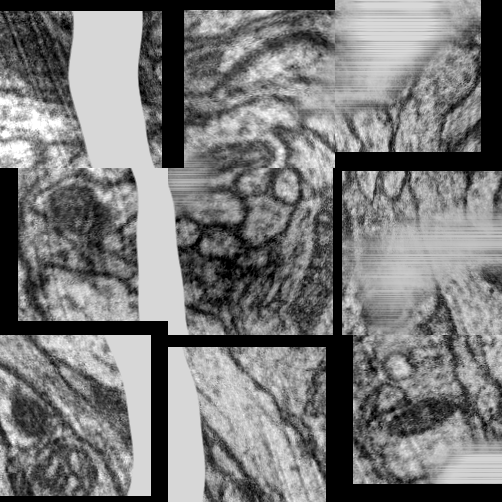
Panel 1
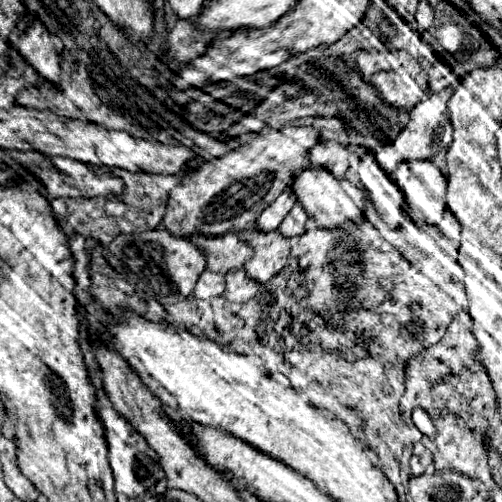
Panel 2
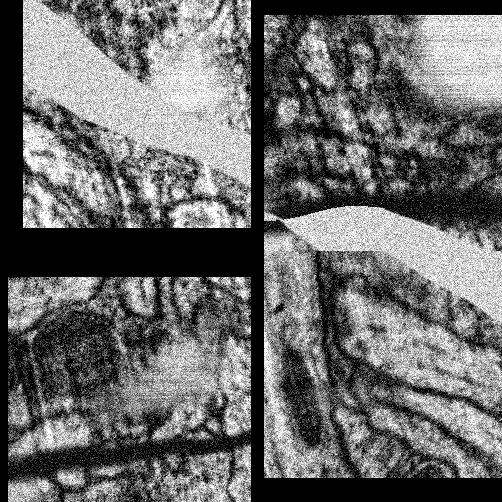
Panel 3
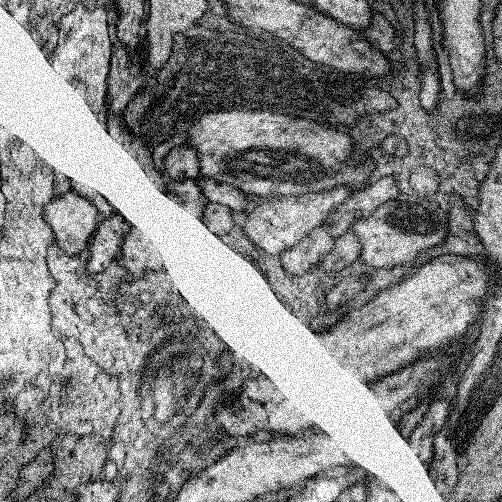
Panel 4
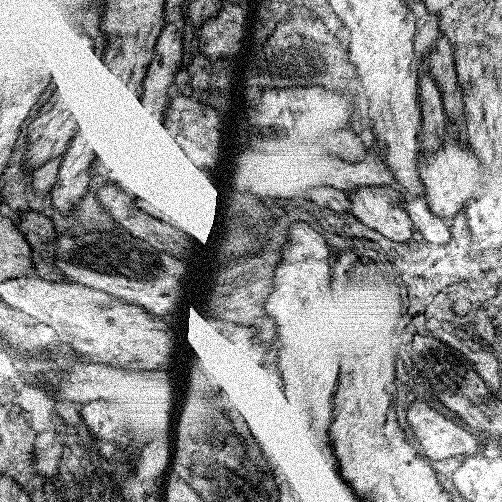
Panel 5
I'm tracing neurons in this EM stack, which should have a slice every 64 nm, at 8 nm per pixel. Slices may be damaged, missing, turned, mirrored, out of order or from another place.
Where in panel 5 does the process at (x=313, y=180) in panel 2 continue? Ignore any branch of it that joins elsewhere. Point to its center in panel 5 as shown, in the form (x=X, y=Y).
(x=378, y=211)

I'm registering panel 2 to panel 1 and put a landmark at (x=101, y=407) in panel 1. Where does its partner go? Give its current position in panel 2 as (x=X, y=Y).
(x=216, y=459)

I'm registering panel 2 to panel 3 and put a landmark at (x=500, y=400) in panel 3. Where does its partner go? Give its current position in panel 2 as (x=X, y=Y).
(x=255, y=421)

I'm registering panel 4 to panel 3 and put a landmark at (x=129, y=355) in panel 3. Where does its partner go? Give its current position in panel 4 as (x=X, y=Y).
(x=173, y=70)

